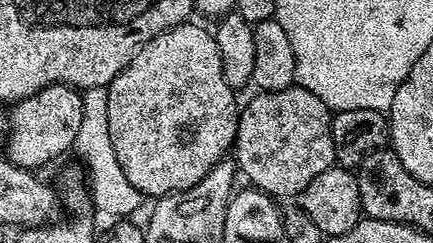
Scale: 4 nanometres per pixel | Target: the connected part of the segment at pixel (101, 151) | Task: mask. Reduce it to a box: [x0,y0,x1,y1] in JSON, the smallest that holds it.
[72,87,143,218]

